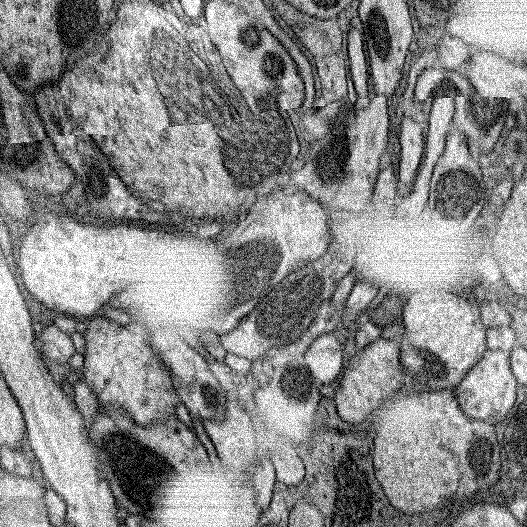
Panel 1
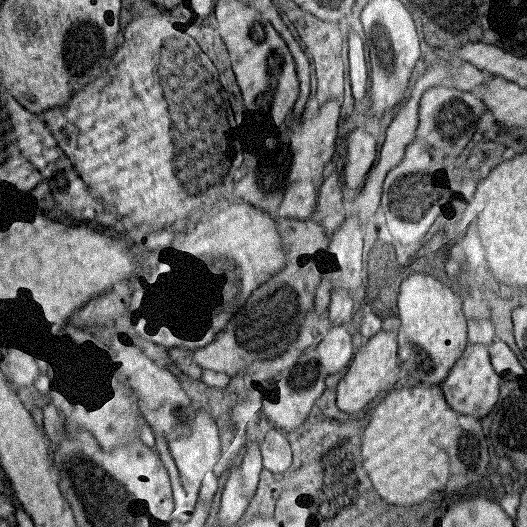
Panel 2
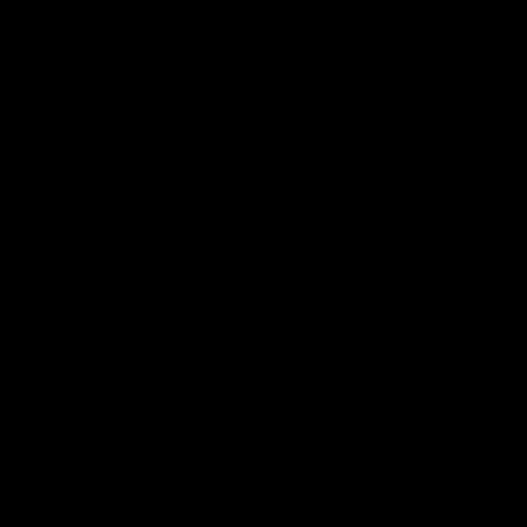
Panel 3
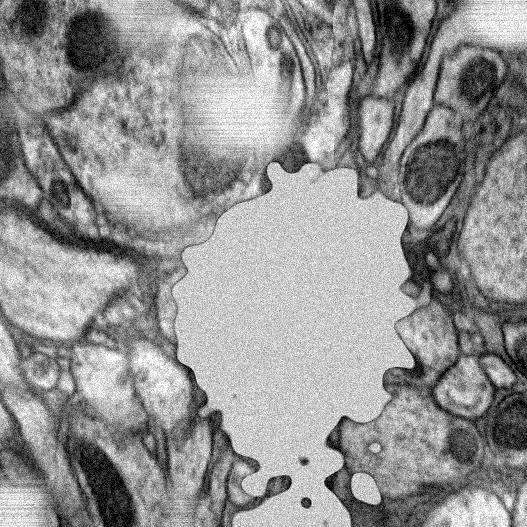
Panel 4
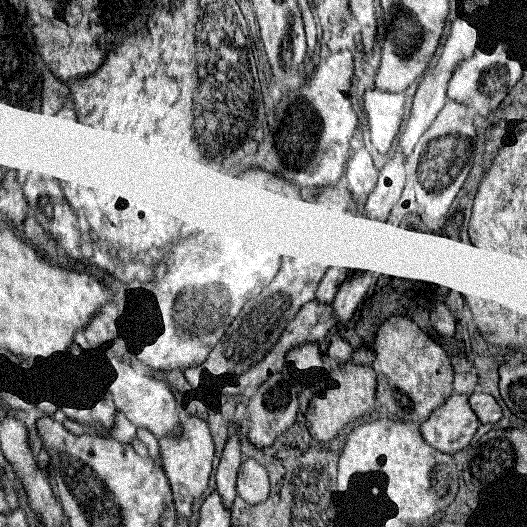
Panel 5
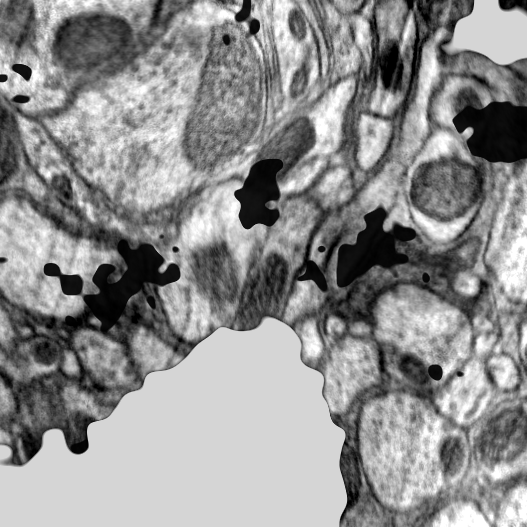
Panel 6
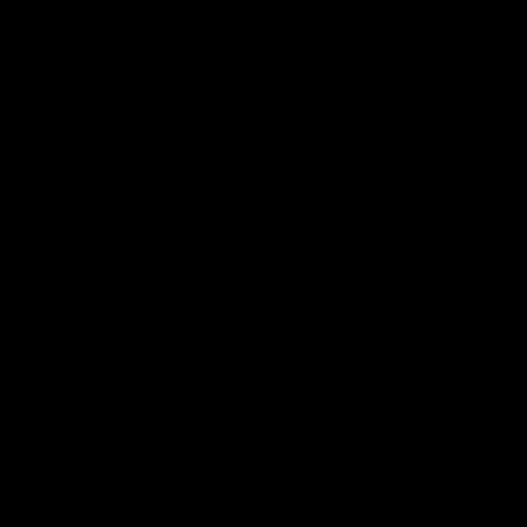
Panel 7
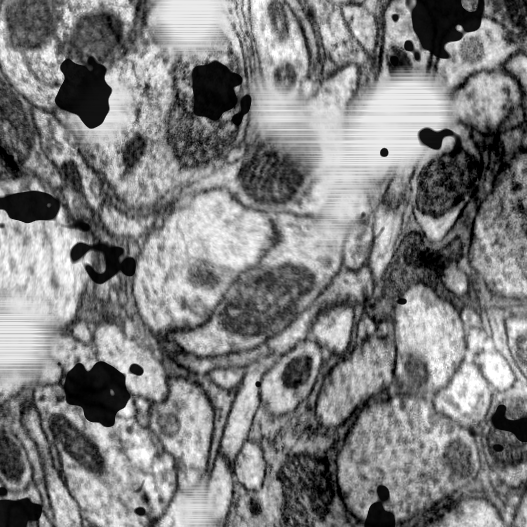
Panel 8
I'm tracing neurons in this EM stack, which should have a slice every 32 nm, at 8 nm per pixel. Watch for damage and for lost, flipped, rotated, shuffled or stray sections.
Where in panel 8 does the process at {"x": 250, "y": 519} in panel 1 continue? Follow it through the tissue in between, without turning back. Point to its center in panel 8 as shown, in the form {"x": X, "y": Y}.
{"x": 219, "y": 497}

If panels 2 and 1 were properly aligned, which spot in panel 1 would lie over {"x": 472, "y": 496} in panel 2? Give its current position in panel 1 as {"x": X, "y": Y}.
{"x": 482, "y": 500}

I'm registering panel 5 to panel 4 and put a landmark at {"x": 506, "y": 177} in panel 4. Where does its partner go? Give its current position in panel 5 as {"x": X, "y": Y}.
{"x": 514, "y": 167}

